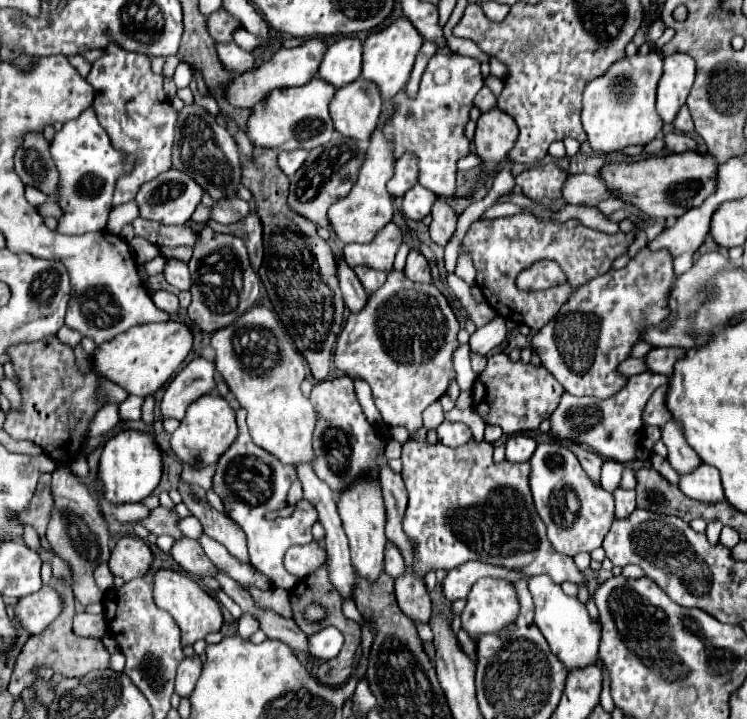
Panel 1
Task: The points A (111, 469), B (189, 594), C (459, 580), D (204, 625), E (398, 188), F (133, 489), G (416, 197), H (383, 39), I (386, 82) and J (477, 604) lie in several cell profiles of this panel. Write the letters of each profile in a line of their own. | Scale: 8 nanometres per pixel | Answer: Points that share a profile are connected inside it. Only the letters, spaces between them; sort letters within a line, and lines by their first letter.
A F
B D
C
E
G
H I
J

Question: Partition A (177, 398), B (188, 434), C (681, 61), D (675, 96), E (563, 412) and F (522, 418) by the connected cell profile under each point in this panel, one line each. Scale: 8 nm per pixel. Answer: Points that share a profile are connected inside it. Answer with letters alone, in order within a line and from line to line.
A
B
C D
E
F

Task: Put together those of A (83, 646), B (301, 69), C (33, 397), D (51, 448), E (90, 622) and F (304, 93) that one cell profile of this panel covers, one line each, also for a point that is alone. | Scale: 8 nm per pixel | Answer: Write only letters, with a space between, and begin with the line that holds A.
A
B
C D
E
F

